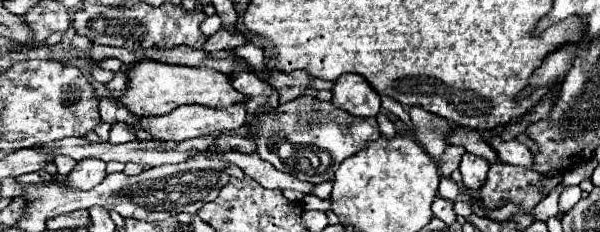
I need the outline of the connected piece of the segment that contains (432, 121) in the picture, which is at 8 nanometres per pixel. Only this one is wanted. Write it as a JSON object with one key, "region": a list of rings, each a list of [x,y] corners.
{"region":[[[412,106],[410,108],[410,120],[414,124],[412,138],[416,142],[420,142],[424,146],[424,150],[434,160],[438,160],[440,154],[444,152],[444,148],[448,146],[448,142],[446,142],[446,134],[450,130],[448,122],[444,118],[438,118],[438,116],[426,112],[420,106]]]}

